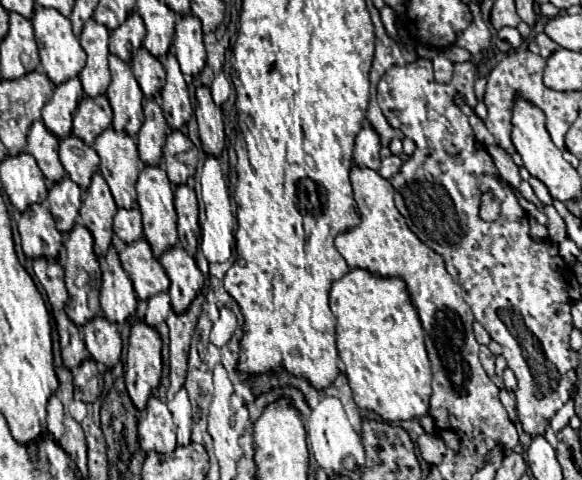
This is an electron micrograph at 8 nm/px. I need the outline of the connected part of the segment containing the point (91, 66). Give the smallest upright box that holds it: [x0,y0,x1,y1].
[80,19,108,97]

